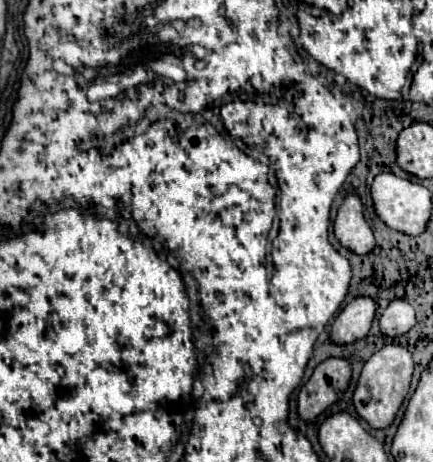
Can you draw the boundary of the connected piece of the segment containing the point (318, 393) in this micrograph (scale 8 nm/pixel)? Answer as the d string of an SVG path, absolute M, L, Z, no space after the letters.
M331 357L319 363L311 379L301 387L297 397L299 417L309 421L329 409L337 399L349 389L351 383L351 363L341 357Z

